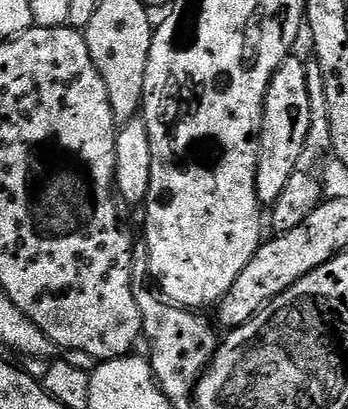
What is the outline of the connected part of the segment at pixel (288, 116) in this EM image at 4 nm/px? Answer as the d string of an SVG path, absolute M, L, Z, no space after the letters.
M289 57L274 73L264 98L264 120L260 126L258 142L260 156L256 158L256 196L261 204L276 204L282 191L286 189L287 179L295 172L298 159L310 130L310 98L306 87L309 68L297 57Z

